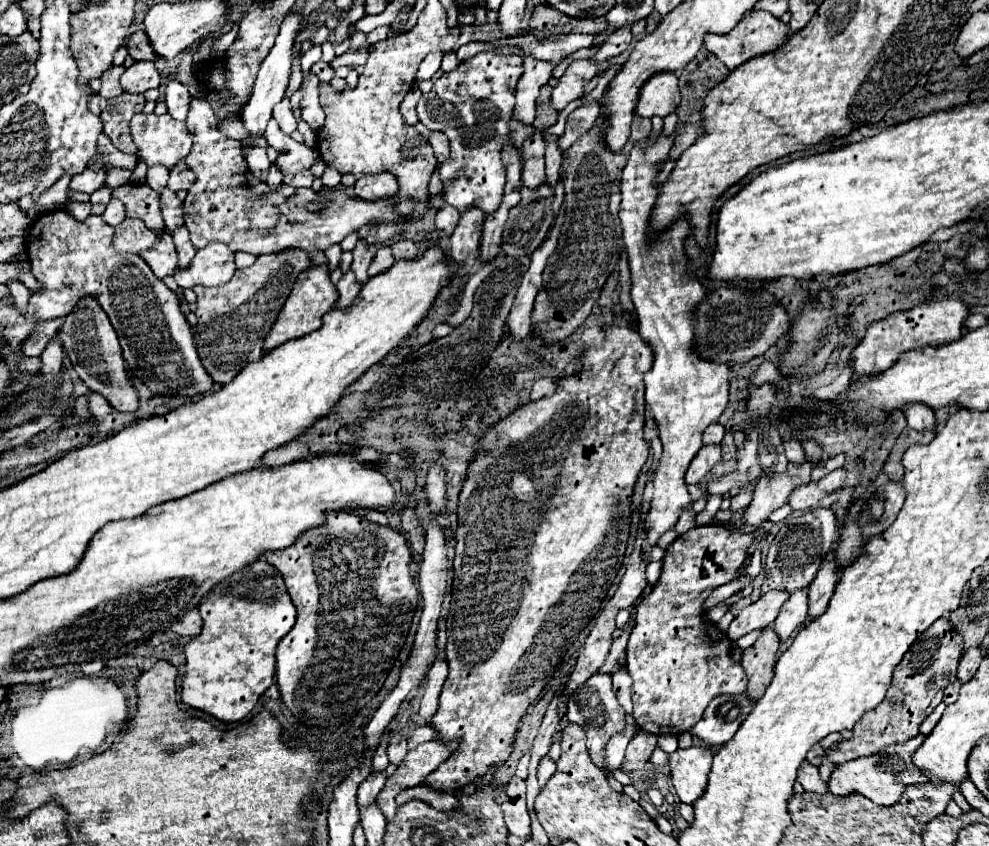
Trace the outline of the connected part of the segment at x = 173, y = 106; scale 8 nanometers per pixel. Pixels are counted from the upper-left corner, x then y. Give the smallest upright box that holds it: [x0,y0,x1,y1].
[164,79,190,121]

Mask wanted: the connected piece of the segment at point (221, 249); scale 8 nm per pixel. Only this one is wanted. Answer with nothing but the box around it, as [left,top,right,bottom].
[174,241,236,289]

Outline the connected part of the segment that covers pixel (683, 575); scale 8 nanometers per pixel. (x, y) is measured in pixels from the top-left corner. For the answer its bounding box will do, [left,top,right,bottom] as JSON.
[626,525,756,735]

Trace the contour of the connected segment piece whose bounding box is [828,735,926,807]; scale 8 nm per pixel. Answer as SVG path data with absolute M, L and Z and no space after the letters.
M918 735L906 743L888 745L888 749L880 749L880 753L874 753L868 757L858 757L854 761L838 765L834 769L830 785L828 785L830 793L842 795L842 797L848 793L860 793L862 797L868 797L876 805L882 805L882 807L894 805L908 785L918 785L918 783L926 781L926 777L920 773L920 769L916 769L916 765L910 759L912 753L922 745L922 741L924 741L924 735Z

